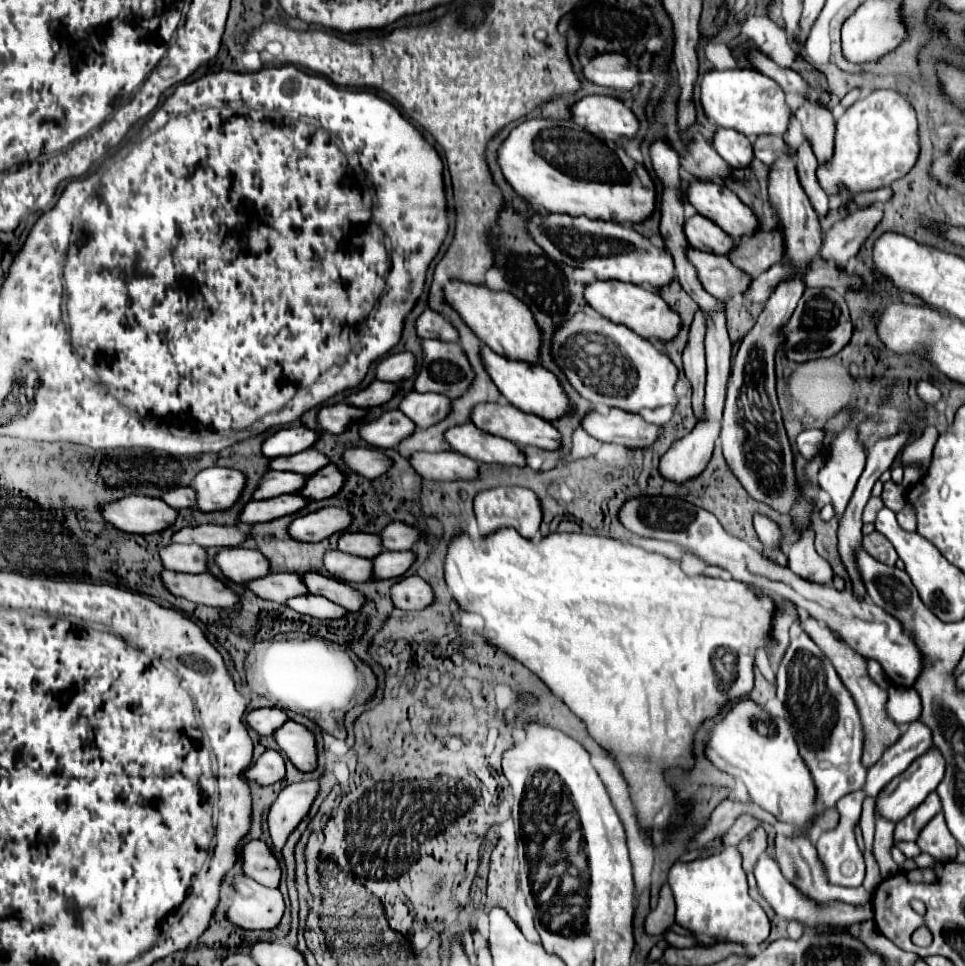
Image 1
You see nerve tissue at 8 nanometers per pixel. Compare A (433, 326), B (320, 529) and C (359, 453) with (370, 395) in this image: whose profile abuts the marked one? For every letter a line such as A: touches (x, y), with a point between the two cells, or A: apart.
A: apart
B: apart
C: apart

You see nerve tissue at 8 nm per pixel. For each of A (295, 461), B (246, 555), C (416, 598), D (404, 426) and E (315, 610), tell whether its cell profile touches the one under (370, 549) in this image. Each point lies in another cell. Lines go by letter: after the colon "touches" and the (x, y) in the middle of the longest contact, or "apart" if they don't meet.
A: apart
B: apart
C: apart
D: apart
E: apart

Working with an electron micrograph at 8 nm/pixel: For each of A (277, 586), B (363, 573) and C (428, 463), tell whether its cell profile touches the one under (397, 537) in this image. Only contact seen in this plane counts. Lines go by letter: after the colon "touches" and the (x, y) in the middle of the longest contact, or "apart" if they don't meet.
A: apart
B: apart
C: apart

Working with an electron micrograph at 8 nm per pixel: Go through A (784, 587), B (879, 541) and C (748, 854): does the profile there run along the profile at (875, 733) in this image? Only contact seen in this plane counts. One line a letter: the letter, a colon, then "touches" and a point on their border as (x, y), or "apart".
A: touches (835, 632)
B: apart
C: apart

